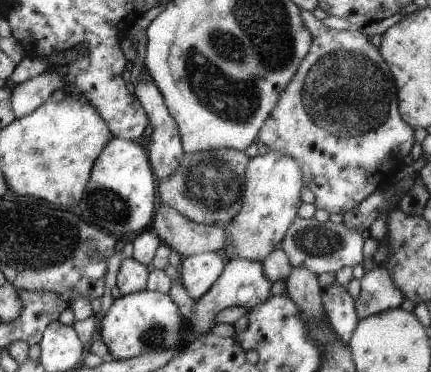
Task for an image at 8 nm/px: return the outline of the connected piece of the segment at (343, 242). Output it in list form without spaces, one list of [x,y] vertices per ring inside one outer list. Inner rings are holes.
[[[299,216],[292,221],[288,228],[285,239],[282,239],[280,247],[286,252],[290,265],[292,267],[306,267],[314,275],[321,275],[326,272],[336,272],[342,267],[356,267],[363,265],[364,253],[362,253],[361,233],[350,233],[350,227],[346,227],[344,222],[341,224],[326,222],[317,222],[315,218],[305,219]]]

